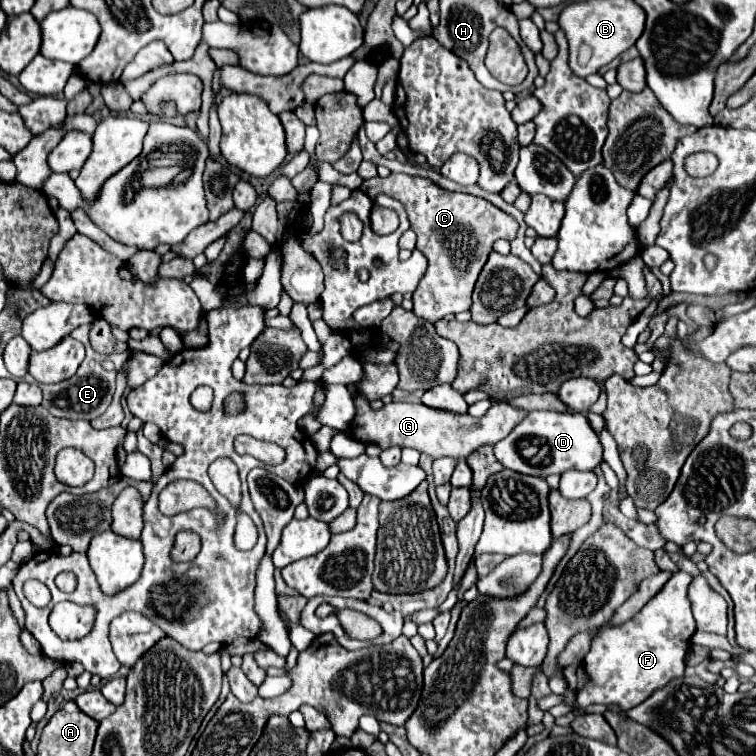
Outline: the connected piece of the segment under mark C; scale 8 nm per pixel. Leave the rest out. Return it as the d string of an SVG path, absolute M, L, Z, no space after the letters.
M391 173L385 178L373 177L363 181L361 191L369 197L379 193L391 195L405 205L411 229L417 233L417 249L429 261L427 273L413 293L413 313L429 323L437 323L445 315L461 313L471 307L473 285L491 253L493 243L497 239L513 241L519 229L519 223L511 215L503 213L489 201L467 193L445 191L423 177L404 173Z

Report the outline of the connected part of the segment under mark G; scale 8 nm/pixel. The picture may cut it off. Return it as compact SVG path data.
M353 391L353 399L355 399L355 407L357 407L357 413L349 425L351 429L351 435L355 441L359 443L373 443L381 449L389 449L389 447L413 447L425 455L429 455L431 459L439 459L439 457L451 457L455 461L463 461L467 459L467 455L471 455L475 449L479 449L481 445L495 445L499 439L507 437L509 431L527 415L527 411L521 411L521 409L515 409L507 403L493 403L489 407L489 411L475 419L471 417L469 413L465 415L455 415L453 411L435 411L433 407L427 407L423 403L401 403L401 401L391 401L389 405L383 405L379 411L377 409L371 409L369 401L363 399L363 395L355 395Z

